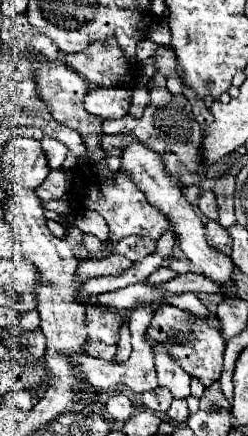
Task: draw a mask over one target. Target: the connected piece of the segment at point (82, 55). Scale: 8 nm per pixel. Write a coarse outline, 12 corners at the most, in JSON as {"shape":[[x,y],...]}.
{"shape":[[109,39],[67,55],[85,81],[115,87],[135,65]]}

